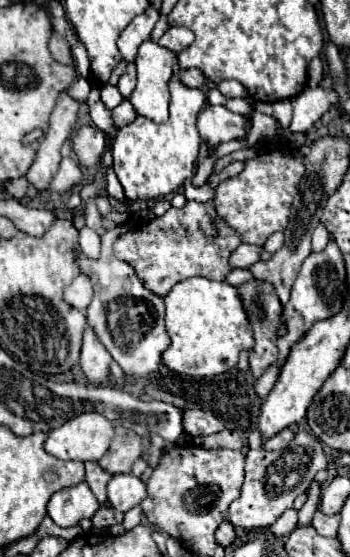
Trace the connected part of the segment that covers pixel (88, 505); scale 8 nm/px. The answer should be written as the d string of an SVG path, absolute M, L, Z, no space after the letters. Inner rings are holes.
M85 482L53 494L47 504L51 520L61 528L77 526L83 518L91 518L97 508L99 502L95 500L93 492L87 488Z

